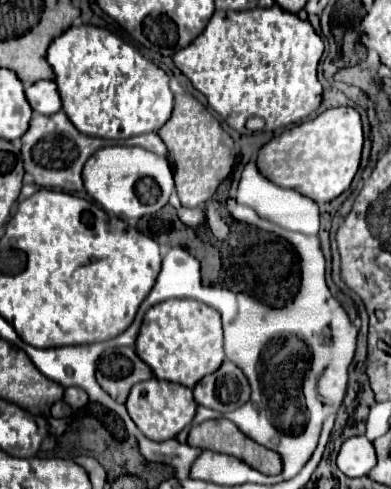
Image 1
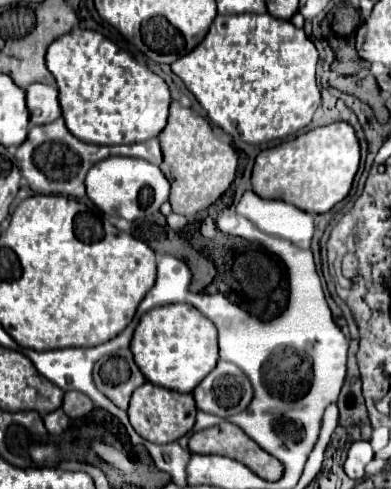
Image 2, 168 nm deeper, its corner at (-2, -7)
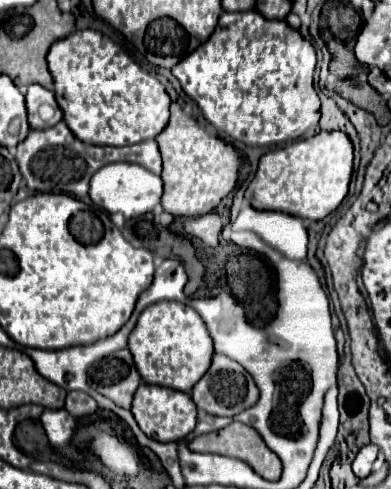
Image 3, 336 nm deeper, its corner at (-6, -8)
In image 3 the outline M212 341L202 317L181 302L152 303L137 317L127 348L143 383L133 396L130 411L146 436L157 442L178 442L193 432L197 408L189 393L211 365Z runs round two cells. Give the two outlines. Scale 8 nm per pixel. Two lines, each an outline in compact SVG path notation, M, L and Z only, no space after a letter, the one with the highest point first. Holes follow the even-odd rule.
M175 301L150 304L137 317L128 336L128 351L143 383L189 394L211 365L214 347L206 324L194 308Z
M140 383L131 404L131 414L146 436L157 442L178 442L185 439L196 426L197 408L192 397L179 390Z

